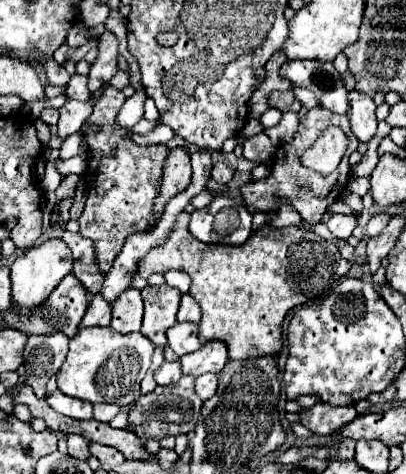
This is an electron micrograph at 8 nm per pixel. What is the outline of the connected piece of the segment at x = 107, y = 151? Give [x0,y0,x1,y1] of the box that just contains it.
[78,87,168,273]

